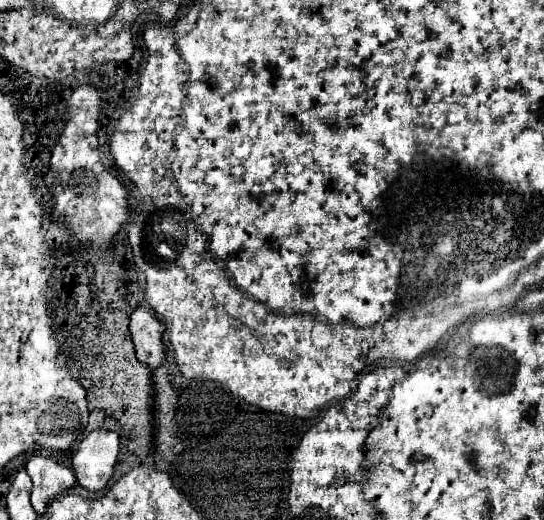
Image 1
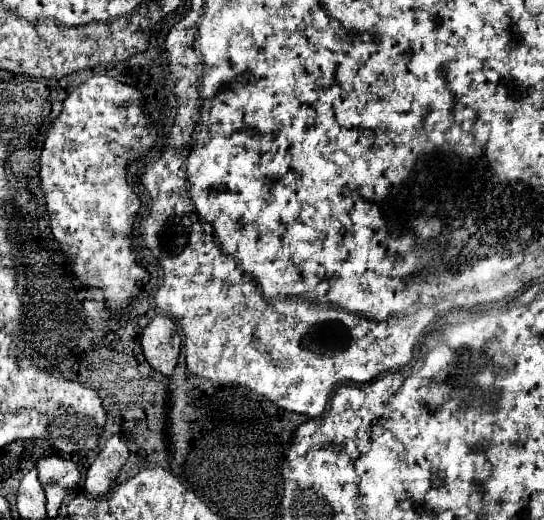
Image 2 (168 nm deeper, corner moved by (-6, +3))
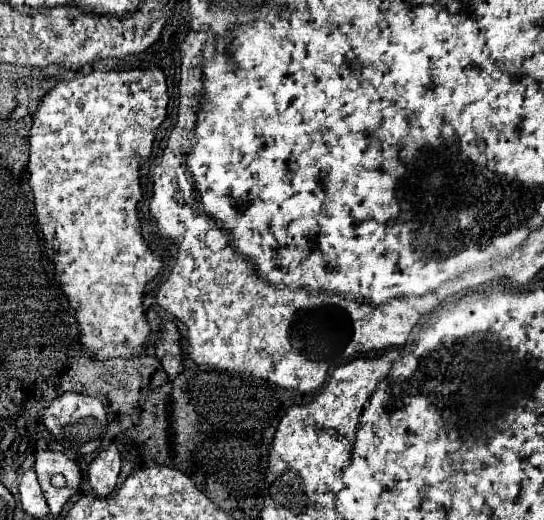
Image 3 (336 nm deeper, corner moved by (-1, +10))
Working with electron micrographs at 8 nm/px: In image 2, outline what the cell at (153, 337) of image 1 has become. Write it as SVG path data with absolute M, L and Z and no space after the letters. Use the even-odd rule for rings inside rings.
M155 316L141 334L141 346L147 362L161 372L171 376L177 366L181 352L181 336L177 334L175 322L169 316Z

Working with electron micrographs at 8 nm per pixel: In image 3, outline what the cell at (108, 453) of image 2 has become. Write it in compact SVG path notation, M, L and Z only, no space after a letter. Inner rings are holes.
M108 445L88 467L88 483L96 495L110 495L120 473L120 453L116 445Z

